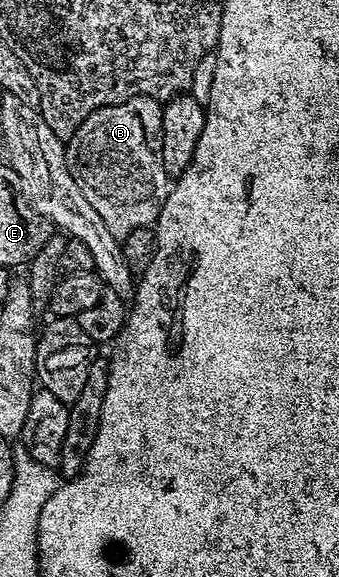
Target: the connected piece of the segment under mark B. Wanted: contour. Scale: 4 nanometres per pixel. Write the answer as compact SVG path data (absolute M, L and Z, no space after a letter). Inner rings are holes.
M139 94L90 112L67 139L66 157L78 188L82 188L82 196L90 200L94 212L102 216L106 228L110 228L116 238L122 240L130 236L134 228L155 227L170 189L170 179L162 164L162 106L156 99Z

